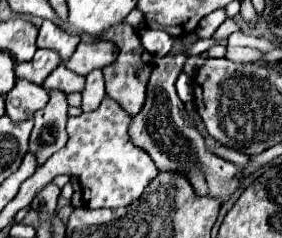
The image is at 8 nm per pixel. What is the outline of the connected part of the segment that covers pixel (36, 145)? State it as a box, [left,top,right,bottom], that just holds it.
[29,92,67,166]

